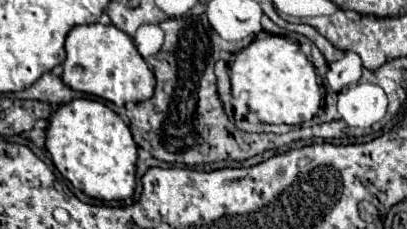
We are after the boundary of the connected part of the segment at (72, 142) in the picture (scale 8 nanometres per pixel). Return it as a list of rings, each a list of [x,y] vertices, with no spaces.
[[[75,98],[63,104],[47,126],[45,142],[55,168],[81,192],[97,200],[125,200],[135,190],[137,144],[129,126],[103,102]]]

